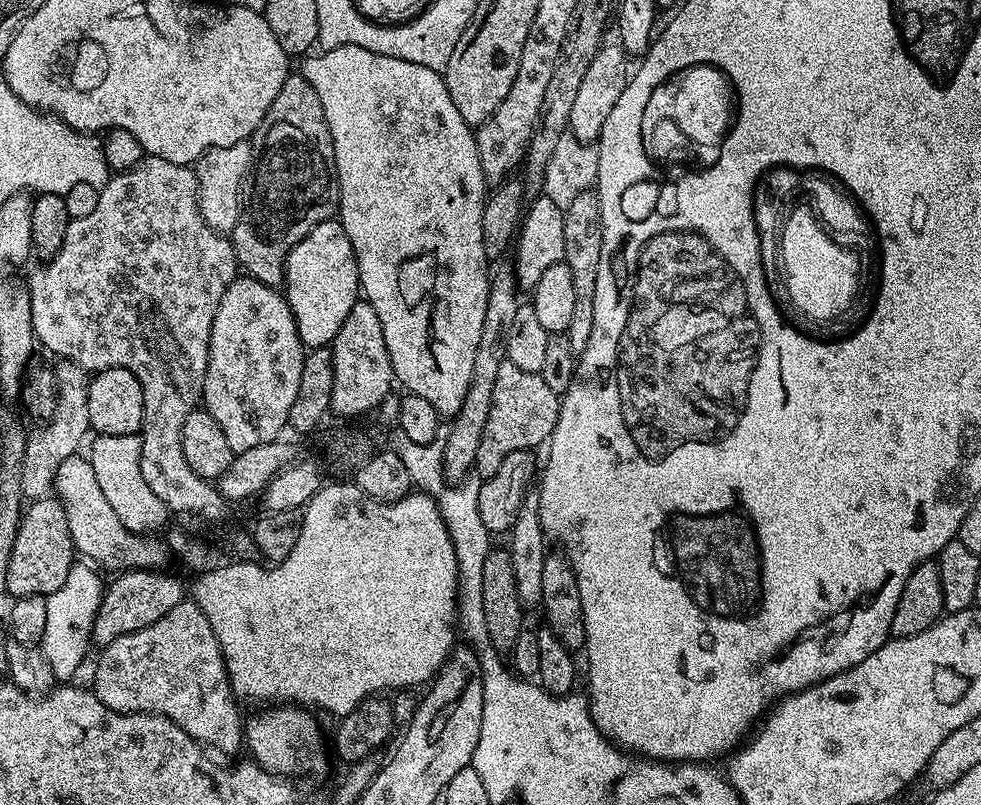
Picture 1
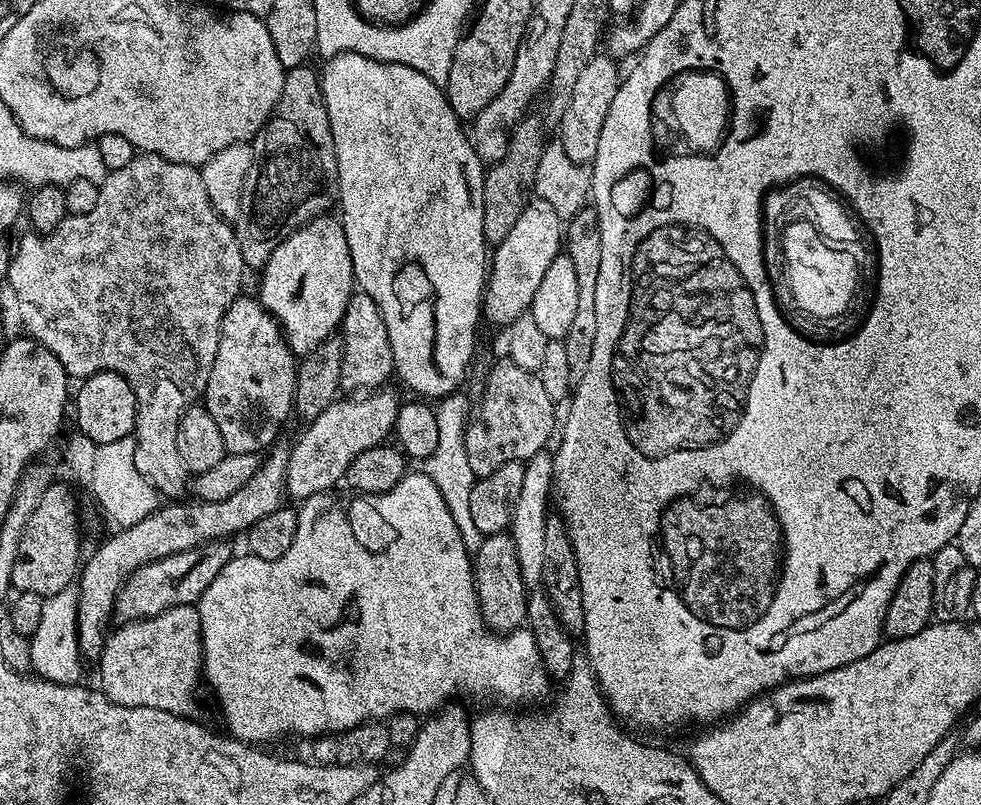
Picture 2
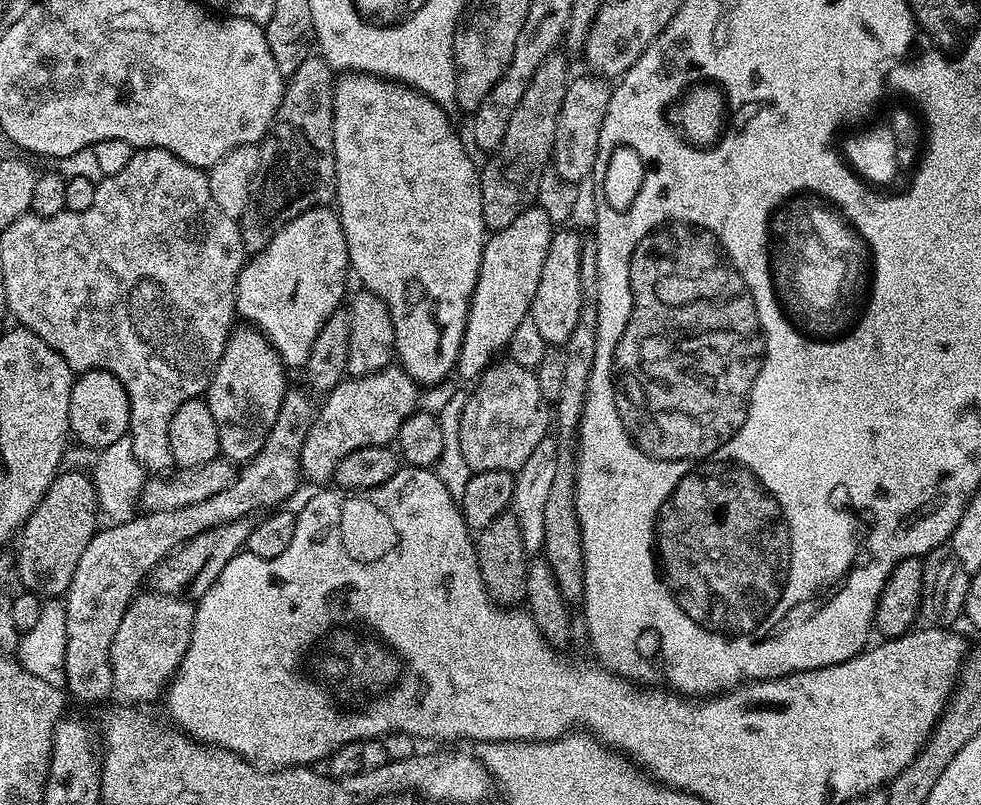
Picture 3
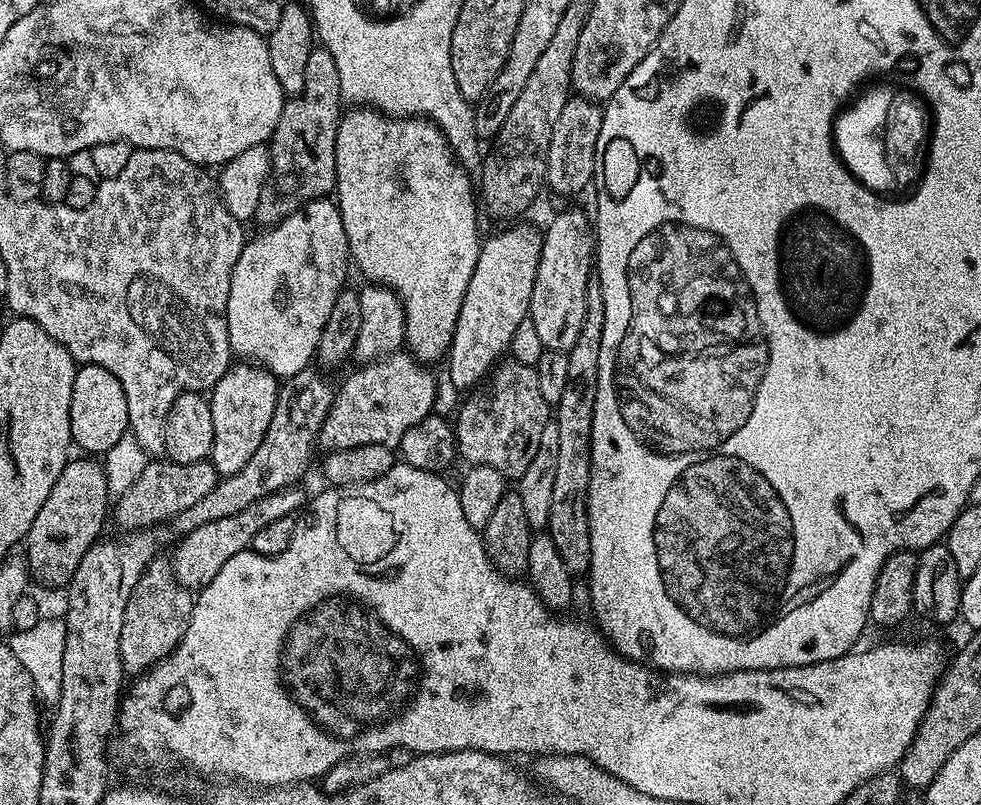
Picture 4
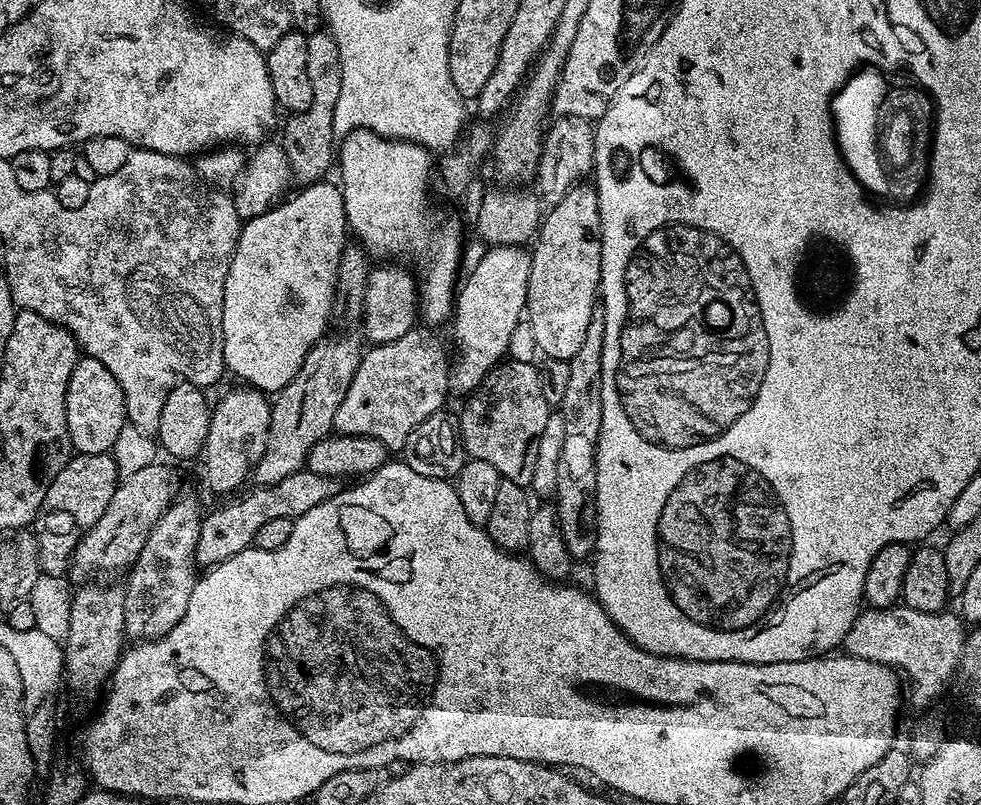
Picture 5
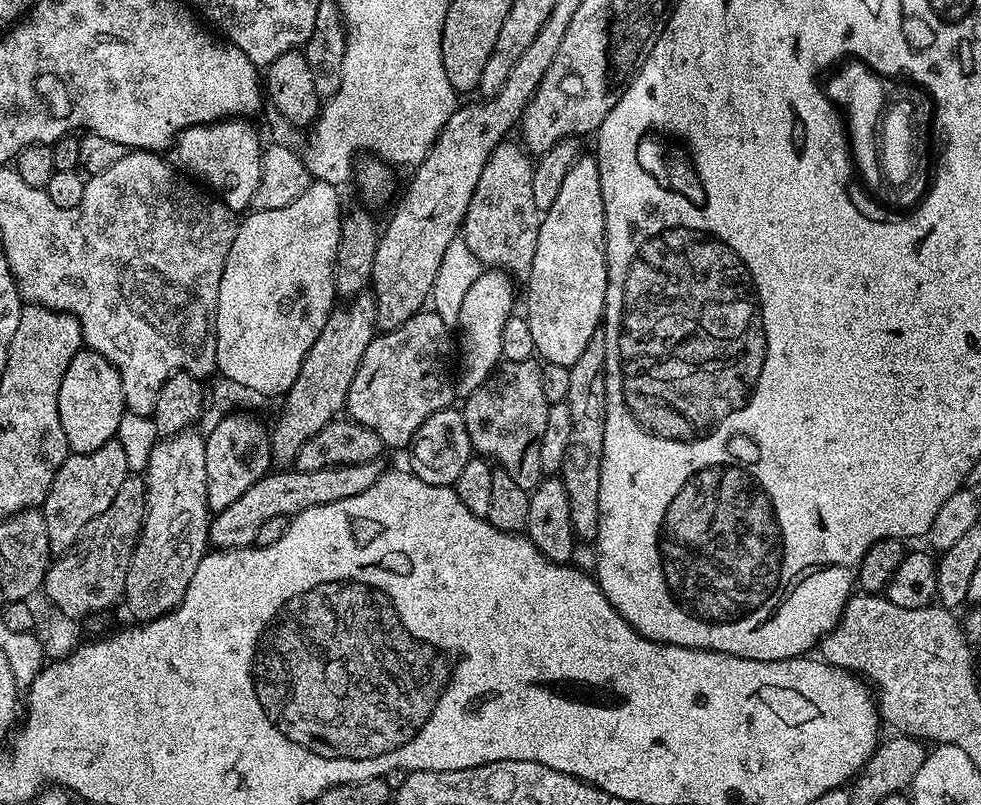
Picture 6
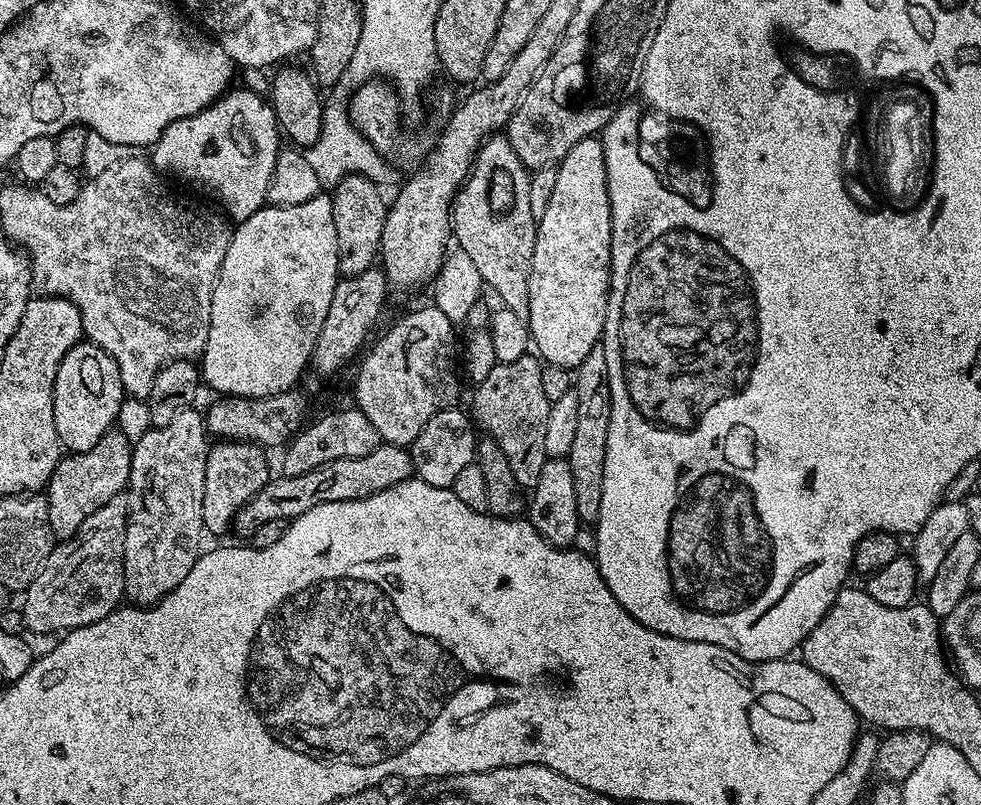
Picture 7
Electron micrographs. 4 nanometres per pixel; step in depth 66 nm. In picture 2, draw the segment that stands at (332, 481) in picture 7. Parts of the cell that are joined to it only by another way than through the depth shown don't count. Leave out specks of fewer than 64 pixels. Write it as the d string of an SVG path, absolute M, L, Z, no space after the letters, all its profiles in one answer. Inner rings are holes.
M214 540L200 548L170 554L166 558L135 568L116 596L115 619L120 622L145 620L174 606L199 605L202 594L206 594L206 586L210 586L210 582L218 578L218 570L222 570L222 566L232 560L234 549L230 545L228 540Z

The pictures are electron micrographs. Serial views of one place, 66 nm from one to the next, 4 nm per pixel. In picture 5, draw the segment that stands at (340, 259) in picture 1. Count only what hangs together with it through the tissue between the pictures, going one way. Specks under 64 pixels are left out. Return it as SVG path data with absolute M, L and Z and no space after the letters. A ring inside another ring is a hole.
M317 182L299 189L297 196L289 195L283 202L277 203L271 212L264 212L258 218L247 221L240 229L240 237L230 262L230 270L226 274L226 290L222 302L222 350L224 351L224 366L229 373L237 376L237 381L258 388L265 394L280 392L298 374L306 354L319 340L323 340L329 331L328 324L332 320L332 299L336 289L336 275L342 258L342 250L350 236L346 206L343 191L335 183Z

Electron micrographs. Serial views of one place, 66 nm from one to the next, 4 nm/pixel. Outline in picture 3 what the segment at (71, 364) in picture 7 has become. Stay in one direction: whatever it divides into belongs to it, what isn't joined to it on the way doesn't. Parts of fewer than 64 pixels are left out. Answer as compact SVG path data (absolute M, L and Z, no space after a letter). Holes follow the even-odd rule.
M91 368L89 372L81 372L73 379L68 427L75 443L77 440L78 443L85 444L93 450L114 446L129 435L129 422L128 395L117 376L103 372L100 368Z

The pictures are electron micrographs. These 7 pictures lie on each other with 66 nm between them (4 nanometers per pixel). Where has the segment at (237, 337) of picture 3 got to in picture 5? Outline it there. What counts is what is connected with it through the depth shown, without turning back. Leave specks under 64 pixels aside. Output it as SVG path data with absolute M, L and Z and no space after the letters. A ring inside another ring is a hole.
M236 386L233 392L228 392L224 400L215 401L210 418L210 430L206 434L202 461L204 460L204 480L208 483L208 488L212 492L232 492L235 488L245 487L244 479L247 481L252 475L258 458L266 450L266 438L270 430L270 414L272 406L269 397L260 389L251 386Z

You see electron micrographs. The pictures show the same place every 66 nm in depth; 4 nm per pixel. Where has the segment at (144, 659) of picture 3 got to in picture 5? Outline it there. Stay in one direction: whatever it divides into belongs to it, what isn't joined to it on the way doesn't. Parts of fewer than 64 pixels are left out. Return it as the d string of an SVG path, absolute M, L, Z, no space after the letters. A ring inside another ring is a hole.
M188 496L185 500L177 499L169 506L162 518L158 518L154 530L150 530L146 546L142 546L127 573L128 584L123 585L126 610L124 630L131 639L133 636L133 641L164 636L174 630L178 622L182 622L182 614L186 614L186 606L190 606L190 594L198 579L194 557L201 519L199 502Z

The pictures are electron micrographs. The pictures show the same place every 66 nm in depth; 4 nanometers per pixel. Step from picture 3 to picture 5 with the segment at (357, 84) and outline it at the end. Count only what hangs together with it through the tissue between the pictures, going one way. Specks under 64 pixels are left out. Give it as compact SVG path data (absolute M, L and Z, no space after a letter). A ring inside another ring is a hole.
M356 128L353 132L343 137L338 144L338 168L340 164L340 180L342 191L344 194L344 205L346 206L346 218L351 235L355 237L361 248L368 253L369 257L384 256L380 258L400 258L402 254L413 256L416 264L420 267L418 271L418 316L425 325L428 324L444 324L449 323L450 317L454 312L456 302L456 293L458 291L458 277L460 272L460 224L454 217L448 216L445 220L439 220L436 212L432 209L432 204L428 201L428 179L434 176L434 160L430 155L429 149L423 148L421 144L411 144L409 140L389 140L387 136L380 136L376 132L371 132L365 128Z

